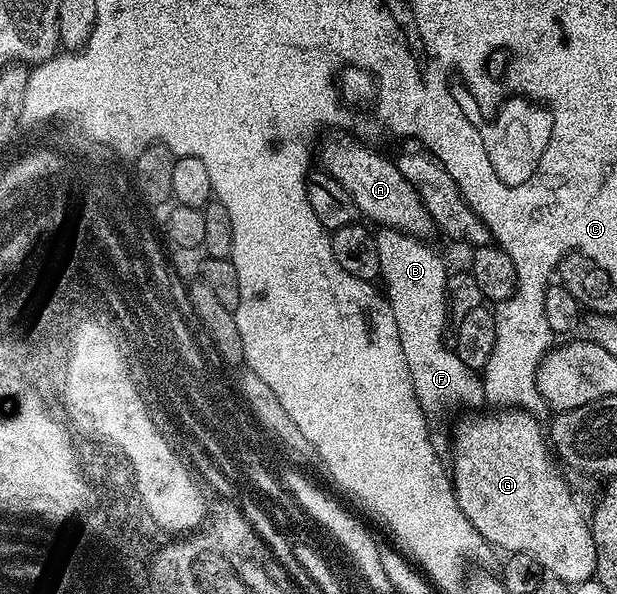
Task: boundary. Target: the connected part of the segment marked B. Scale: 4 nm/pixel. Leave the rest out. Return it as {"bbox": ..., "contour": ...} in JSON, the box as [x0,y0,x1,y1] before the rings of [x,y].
{"bbox":[376,228,449,375],"contour":[[[382,228],[376,236],[382,288],[392,305],[409,372],[417,375],[417,371],[421,371],[421,355],[425,355],[429,347],[443,347],[448,343],[443,333],[449,311],[446,291],[449,269],[418,236],[389,228]]]}

